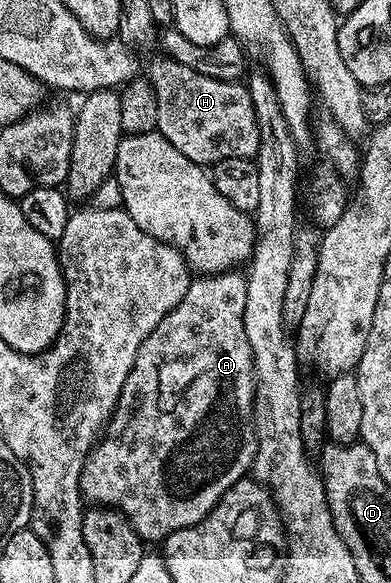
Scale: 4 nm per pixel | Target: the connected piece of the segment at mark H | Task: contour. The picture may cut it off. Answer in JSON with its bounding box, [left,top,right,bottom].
[145,55,259,167]

